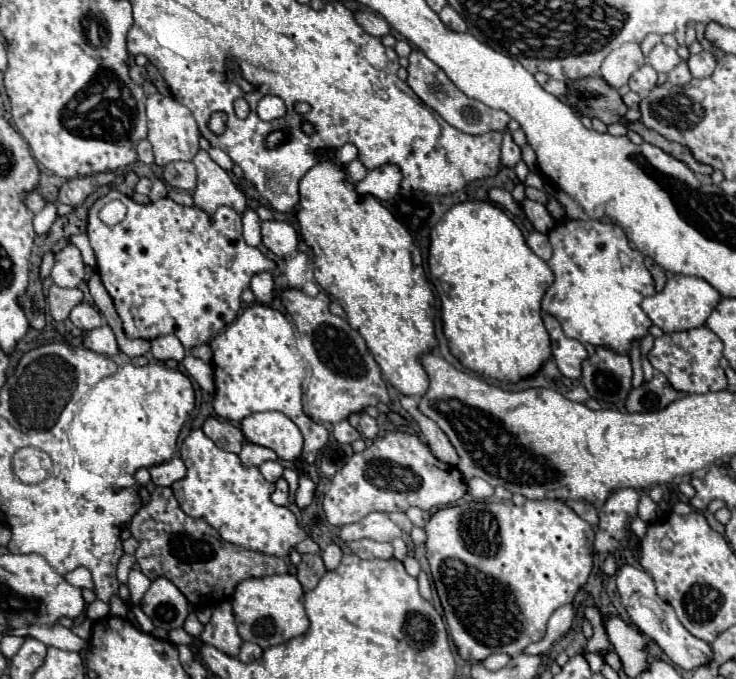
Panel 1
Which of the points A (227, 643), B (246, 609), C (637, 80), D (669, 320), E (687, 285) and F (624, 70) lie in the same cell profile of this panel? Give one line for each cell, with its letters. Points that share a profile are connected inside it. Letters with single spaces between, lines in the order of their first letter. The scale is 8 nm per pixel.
A
B
C
D E
F

